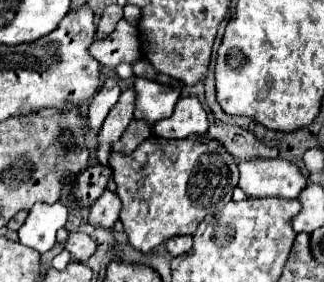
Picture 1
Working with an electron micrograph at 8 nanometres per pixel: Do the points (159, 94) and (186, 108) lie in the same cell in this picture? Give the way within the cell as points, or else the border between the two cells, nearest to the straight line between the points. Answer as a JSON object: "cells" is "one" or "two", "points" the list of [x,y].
{"cells":"two","points":[[152,124],[170,117],[180,99]]}

